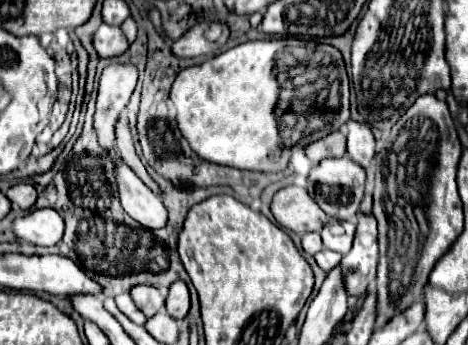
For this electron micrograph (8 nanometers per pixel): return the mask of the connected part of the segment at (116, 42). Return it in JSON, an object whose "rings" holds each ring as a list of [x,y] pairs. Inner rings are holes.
{"rings":[[[101,24],[93,36],[93,46],[99,58],[115,58],[115,56],[121,56],[129,48],[129,42],[119,26]]]}

